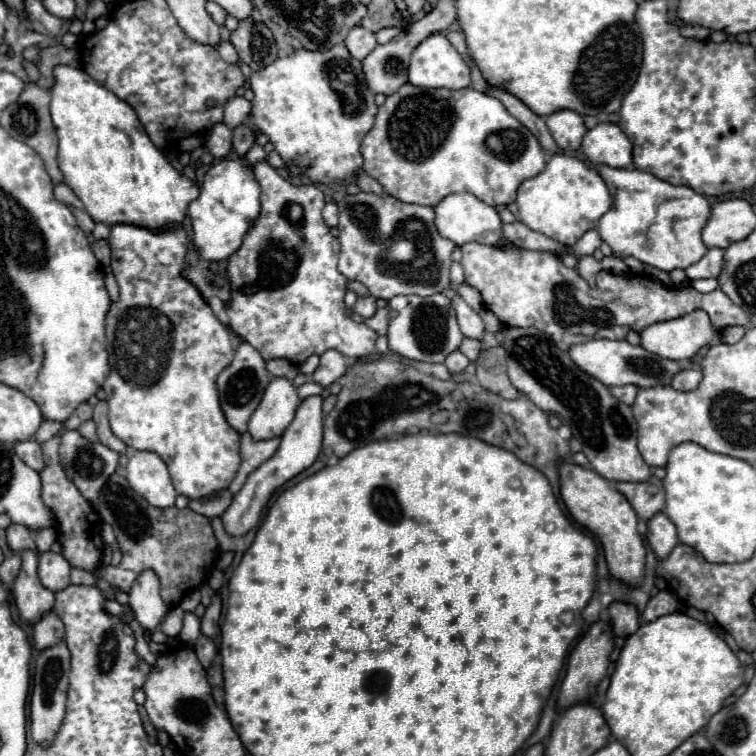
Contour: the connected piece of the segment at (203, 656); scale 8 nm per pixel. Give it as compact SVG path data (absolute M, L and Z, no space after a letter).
M202 634L202 636L196 640L194 650L196 650L198 660L202 662L202 666L204 666L204 668L208 668L208 666L210 666L210 662L212 662L212 658L214 658L214 652L216 652L214 642L212 642L212 640L208 640L208 636L204 636L204 634Z

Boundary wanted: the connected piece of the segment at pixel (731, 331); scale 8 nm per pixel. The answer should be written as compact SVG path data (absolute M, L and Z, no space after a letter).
M730 326L730 328L724 328L720 332L720 342L724 342L724 344L736 344L744 334L746 334L744 326Z

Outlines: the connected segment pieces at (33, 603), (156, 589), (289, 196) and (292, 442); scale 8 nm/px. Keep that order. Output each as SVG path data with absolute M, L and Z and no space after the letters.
M24 550L18 554L22 558L22 568L20 574L14 582L14 598L16 598L16 606L20 610L20 618L34 624L44 612L52 610L54 604L54 594L48 592L48 588L44 588L40 584L38 578L38 558L40 552L38 550Z
M152 570L140 572L128 596L130 608L134 610L134 616L144 630L152 632L168 614L168 606L160 598L160 580Z
M266 160L254 166L254 176L260 184L262 210L244 236L242 246L228 258L228 280L232 284L232 300L228 302L230 328L252 344L266 362L284 358L300 366L312 354L324 354L326 350L338 350L346 358L366 358L374 354L378 334L344 314L348 280L338 272L340 242L322 220L322 190L312 184L290 184Z
M310 396L298 406L292 424L282 434L282 442L280 442L280 448L276 450L276 454L248 476L242 490L234 496L232 504L222 514L222 524L224 524L224 530L228 536L244 536L254 526L258 526L260 514L266 508L274 490L314 464L314 460L318 458L320 448L322 448L322 418L324 418L324 414L322 414L320 396Z

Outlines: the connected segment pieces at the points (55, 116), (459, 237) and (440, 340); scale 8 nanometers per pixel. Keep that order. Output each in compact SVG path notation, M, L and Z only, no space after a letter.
M66 64L54 68L54 86L50 88L50 96L50 114L60 142L58 166L64 174L64 182L76 192L94 222L104 222L108 226L138 224L158 230L168 222L182 222L186 218L188 204L196 200L198 188L192 180L180 176L170 166L140 124L136 128L132 126L134 120L128 120L128 116L136 116L136 112L124 100L118 100L110 90L96 84L96 80L92 80L84 70Z
M454 192L446 196L444 200L440 200L440 204L434 206L434 212L436 212L436 220L434 220L436 230L440 232L440 236L456 242L456 246L464 246L466 242L494 244L498 238L502 238L500 232L502 220L498 212L468 192Z
M434 294L428 298L394 296L388 306L396 312L396 318L392 318L388 324L388 344L398 356L422 362L444 362L448 354L458 350L464 336L458 328L454 308L444 294Z

